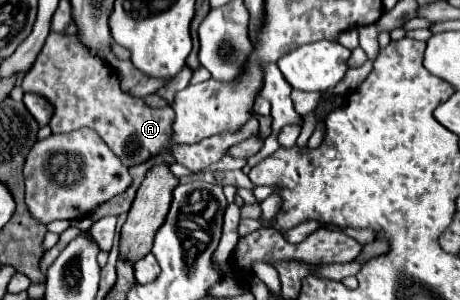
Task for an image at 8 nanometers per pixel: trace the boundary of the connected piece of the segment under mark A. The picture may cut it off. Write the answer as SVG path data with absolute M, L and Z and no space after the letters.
M51 31L37 61L25 73L21 87L25 93L43 95L53 105L53 117L49 123L53 133L69 133L79 127L93 127L127 167L141 165L161 153L171 153L177 163L197 173L217 163L231 145L257 135L259 131L257 117L251 117L235 133L217 133L215 137L205 137L195 145L175 143L171 139L171 121L175 119L175 111L171 107L151 109L143 103L143 99L123 93L115 71L97 53L87 49L77 35Z

